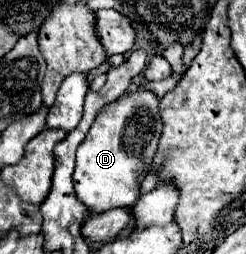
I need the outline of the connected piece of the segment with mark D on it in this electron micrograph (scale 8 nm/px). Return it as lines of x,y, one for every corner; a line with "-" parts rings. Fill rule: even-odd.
138,87
132,93
124,93
120,99
102,107
96,115
90,131
76,153
74,187
78,199
92,211
102,213
114,207
132,207
140,193
140,183
148,173
150,159
158,147
162,135
162,119
158,113
160,99

